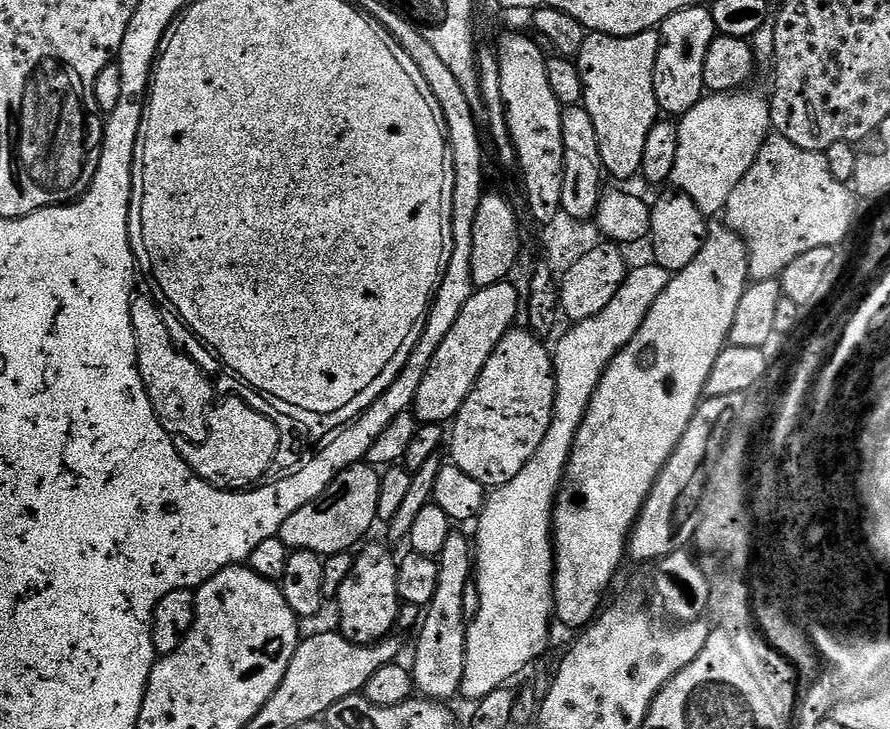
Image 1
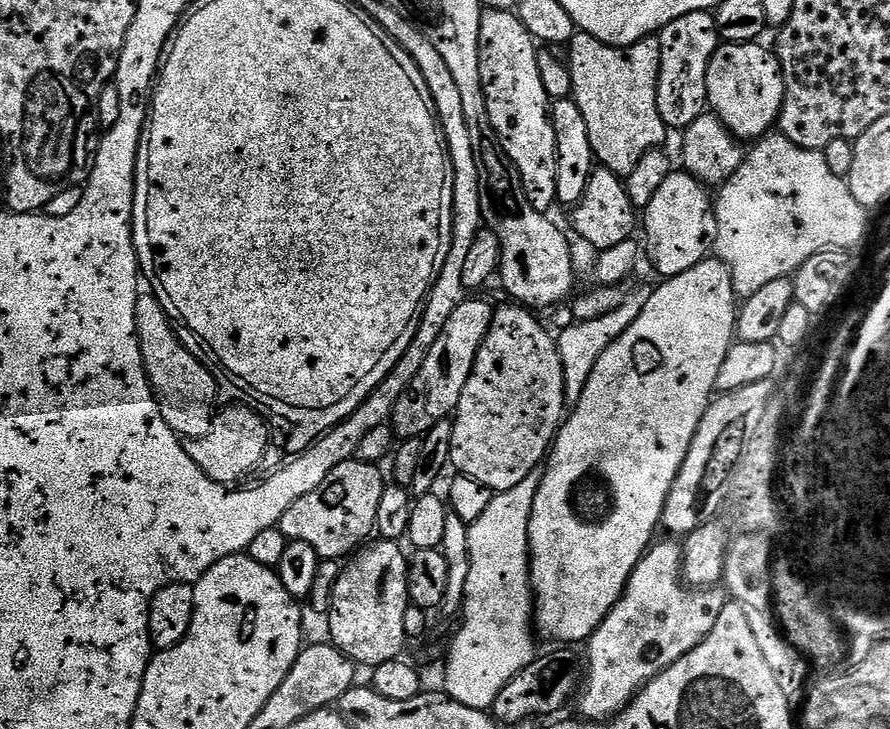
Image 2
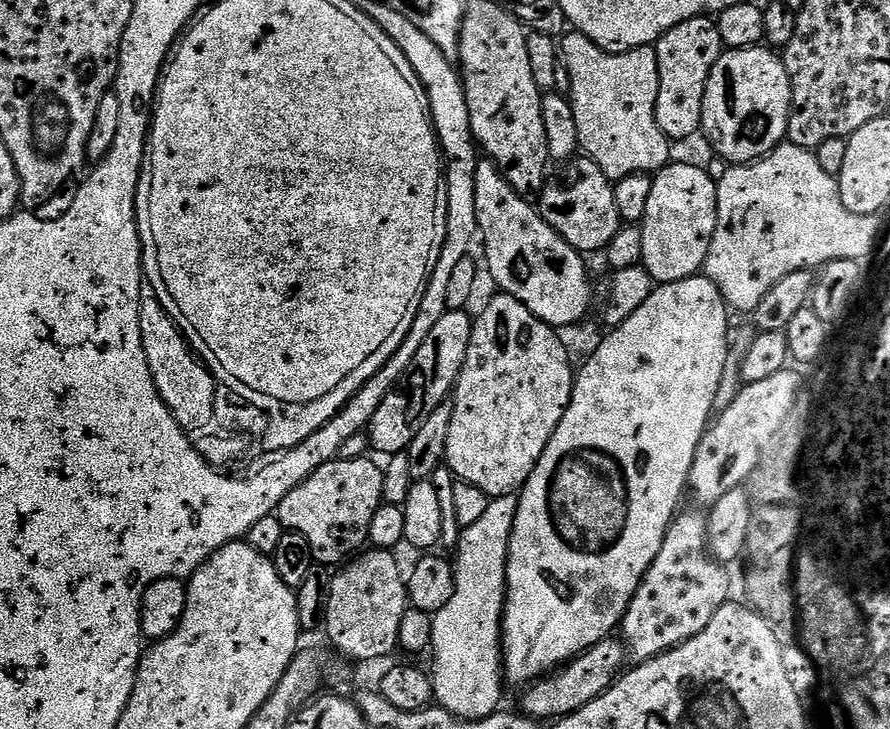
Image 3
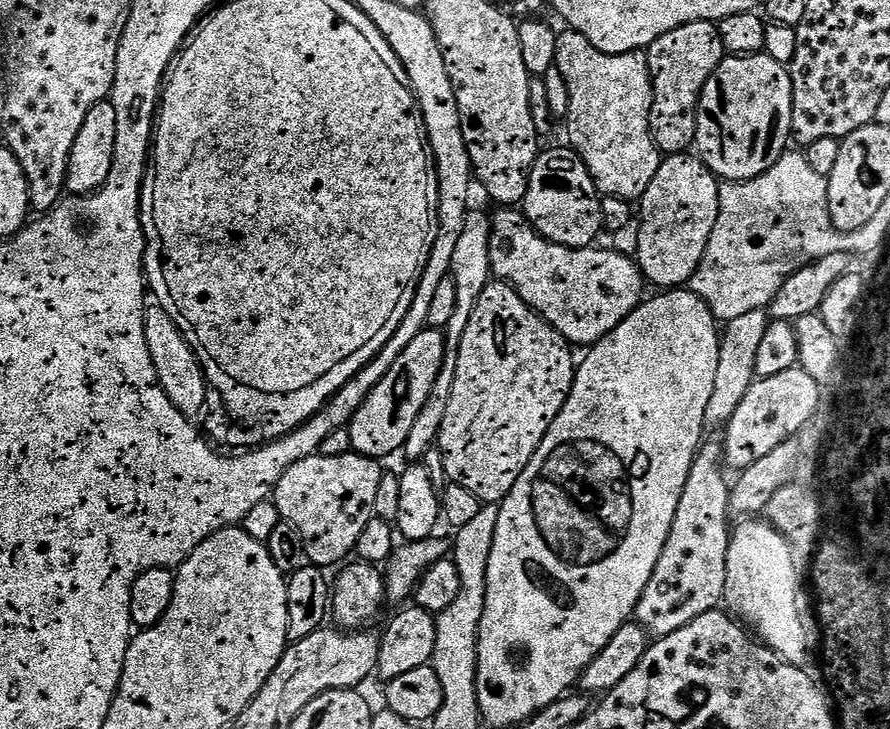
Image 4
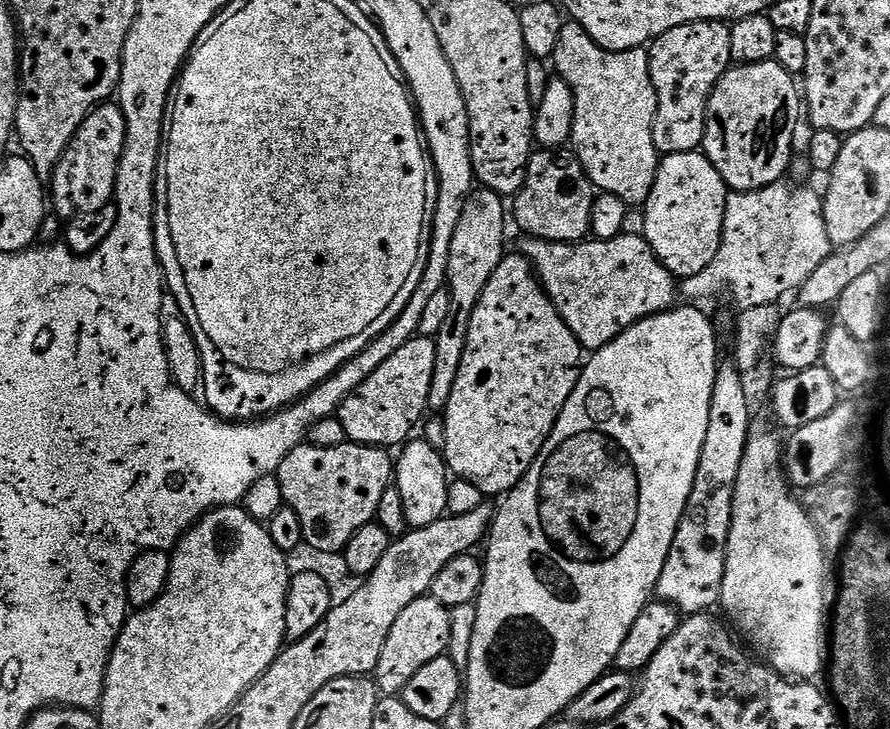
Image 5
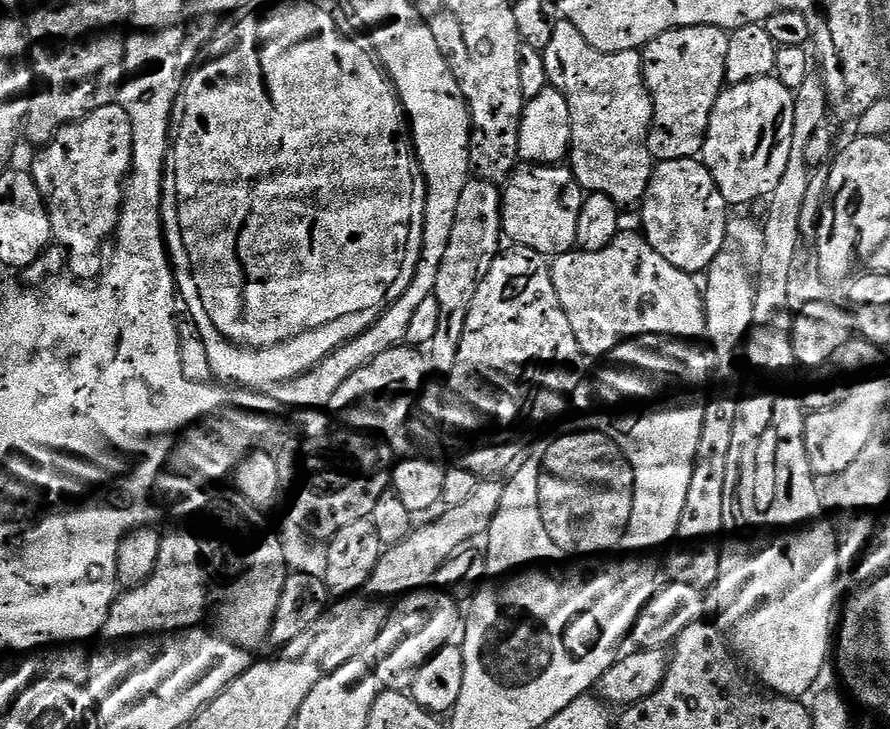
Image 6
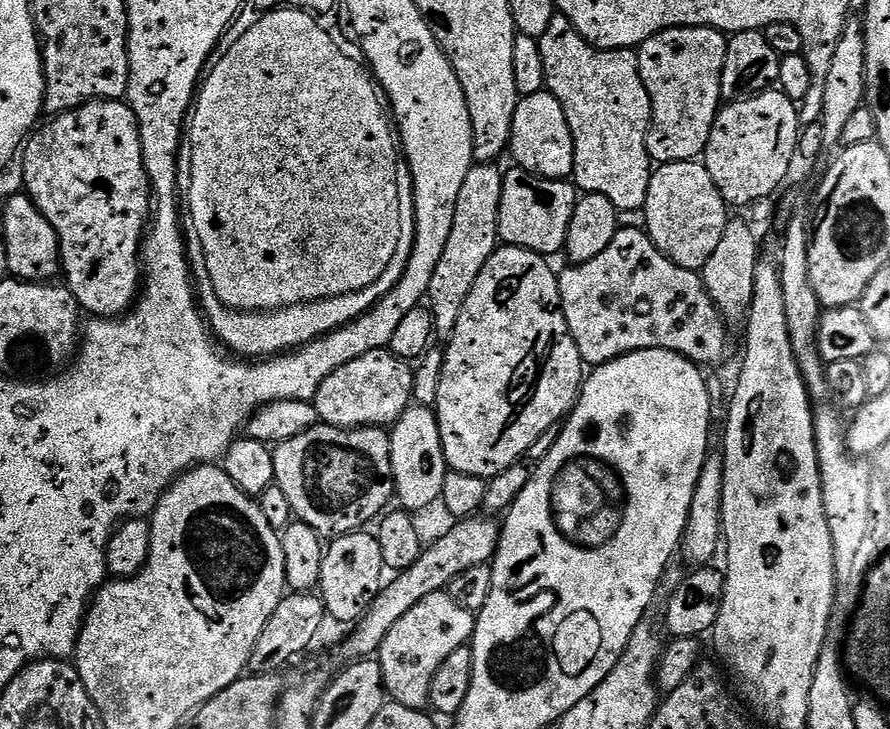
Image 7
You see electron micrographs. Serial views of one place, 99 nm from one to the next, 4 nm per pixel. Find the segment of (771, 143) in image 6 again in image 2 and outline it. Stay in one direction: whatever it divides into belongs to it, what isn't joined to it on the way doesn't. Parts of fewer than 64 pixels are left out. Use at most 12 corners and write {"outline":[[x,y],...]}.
{"outline":[[721,43],[708,108],[741,142],[771,133],[784,101],[763,43]]}

